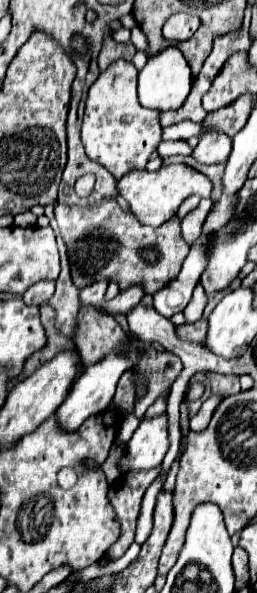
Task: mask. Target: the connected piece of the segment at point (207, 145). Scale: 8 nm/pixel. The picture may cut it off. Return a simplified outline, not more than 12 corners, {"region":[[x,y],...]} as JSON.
{"region":[[205,133],[193,149],[199,163],[225,163],[231,137]]}

